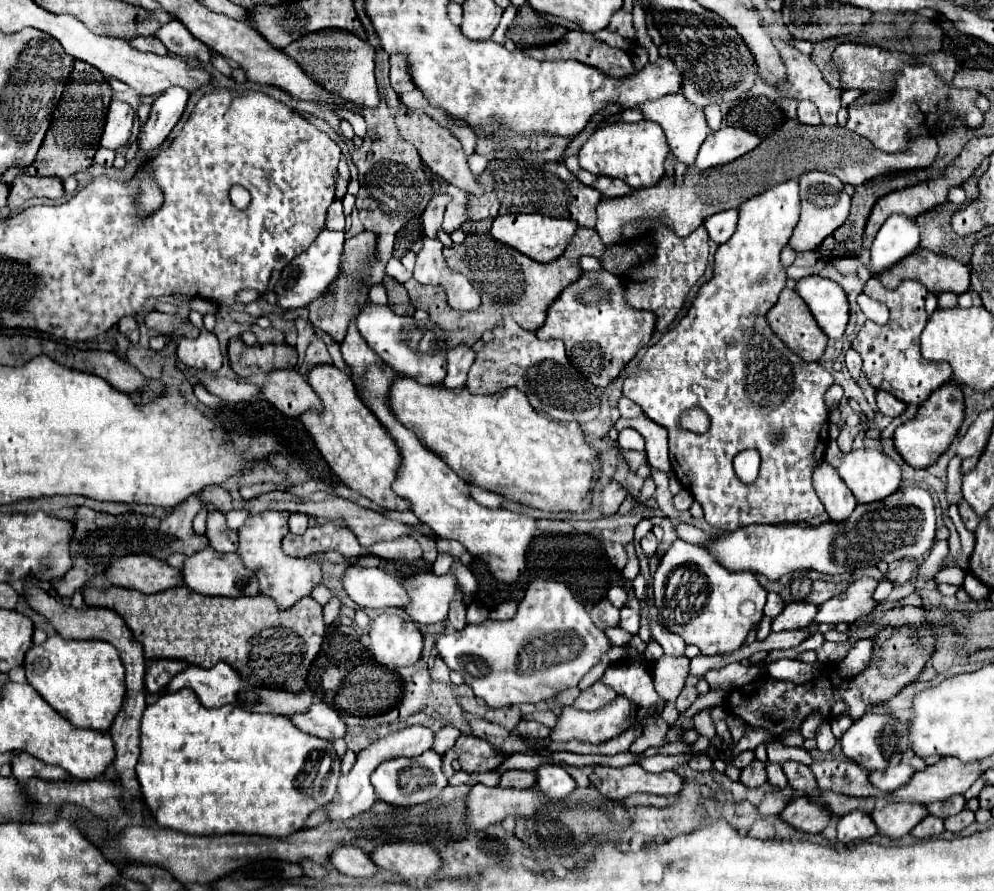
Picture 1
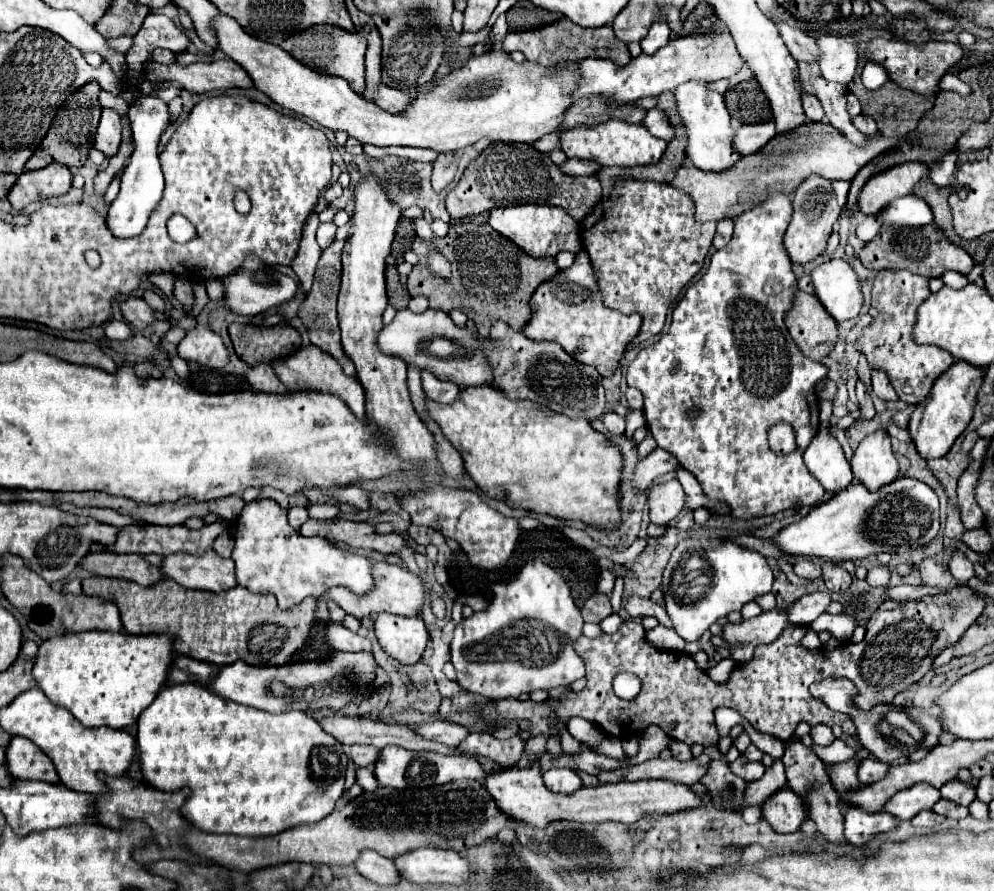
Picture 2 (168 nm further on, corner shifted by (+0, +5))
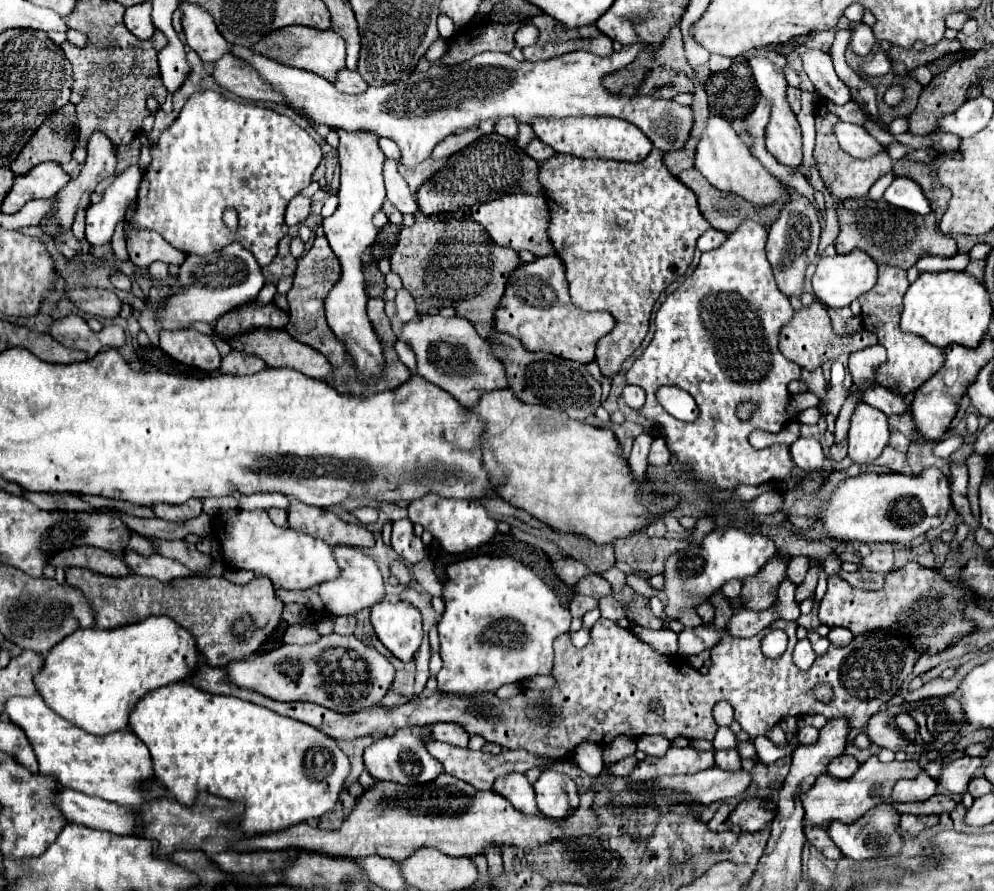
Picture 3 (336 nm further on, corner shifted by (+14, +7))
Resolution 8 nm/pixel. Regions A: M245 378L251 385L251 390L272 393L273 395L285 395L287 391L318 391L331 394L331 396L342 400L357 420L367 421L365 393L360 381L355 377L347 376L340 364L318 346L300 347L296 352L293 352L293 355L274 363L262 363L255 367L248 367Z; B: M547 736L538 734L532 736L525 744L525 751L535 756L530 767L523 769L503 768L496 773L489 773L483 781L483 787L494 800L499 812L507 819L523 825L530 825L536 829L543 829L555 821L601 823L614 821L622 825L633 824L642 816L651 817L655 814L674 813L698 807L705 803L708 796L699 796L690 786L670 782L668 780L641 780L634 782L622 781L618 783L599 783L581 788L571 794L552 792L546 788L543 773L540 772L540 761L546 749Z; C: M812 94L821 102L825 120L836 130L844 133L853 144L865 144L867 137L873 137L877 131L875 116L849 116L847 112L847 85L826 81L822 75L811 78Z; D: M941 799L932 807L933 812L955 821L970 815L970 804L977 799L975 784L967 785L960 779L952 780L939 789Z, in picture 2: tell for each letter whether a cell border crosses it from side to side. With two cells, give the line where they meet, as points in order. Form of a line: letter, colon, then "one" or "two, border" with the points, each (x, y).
A: two, border (271, 363), (275, 375), (287, 390)
B: one
C: two, border (851, 117), (852, 124), (867, 136)
D: two, border (941, 799), (948, 799), (951, 802), (968, 807)

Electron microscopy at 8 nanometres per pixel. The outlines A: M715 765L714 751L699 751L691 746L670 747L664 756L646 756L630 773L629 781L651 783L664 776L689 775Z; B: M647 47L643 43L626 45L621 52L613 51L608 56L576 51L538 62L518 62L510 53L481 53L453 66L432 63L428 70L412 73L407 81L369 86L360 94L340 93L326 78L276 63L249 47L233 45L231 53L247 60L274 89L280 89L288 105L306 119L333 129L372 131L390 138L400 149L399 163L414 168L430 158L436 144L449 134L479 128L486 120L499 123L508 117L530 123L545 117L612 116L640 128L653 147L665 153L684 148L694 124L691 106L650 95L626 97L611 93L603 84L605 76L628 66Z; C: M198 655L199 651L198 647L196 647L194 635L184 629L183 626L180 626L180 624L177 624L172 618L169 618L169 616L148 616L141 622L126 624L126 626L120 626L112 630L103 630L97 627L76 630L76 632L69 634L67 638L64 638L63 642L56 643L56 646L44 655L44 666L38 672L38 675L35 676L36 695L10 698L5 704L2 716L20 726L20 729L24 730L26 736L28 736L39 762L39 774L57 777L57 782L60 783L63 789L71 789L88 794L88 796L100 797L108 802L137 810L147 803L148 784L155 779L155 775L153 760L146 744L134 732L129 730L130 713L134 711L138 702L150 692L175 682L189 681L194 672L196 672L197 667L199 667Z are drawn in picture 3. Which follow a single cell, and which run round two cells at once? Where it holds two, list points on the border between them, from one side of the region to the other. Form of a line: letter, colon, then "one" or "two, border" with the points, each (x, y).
A: one
B: one
C: two, border (37, 692), (53, 711), (90, 733), (106, 734), (112, 731), (128, 730)

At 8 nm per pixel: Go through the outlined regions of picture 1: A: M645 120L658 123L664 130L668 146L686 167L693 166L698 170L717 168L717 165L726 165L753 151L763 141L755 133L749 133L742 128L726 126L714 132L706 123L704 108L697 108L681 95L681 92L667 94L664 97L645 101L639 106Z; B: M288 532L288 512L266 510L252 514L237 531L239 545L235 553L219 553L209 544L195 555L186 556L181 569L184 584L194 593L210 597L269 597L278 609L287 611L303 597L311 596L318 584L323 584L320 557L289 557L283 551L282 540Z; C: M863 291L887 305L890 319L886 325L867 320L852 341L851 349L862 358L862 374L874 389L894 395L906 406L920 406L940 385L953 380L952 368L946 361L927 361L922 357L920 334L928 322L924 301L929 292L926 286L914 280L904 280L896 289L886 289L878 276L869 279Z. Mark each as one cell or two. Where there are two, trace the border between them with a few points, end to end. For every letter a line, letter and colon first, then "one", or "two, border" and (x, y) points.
A: two, border (714, 132), (699, 146), (693, 165)
B: two, border (235, 551), (241, 562), (257, 578), (259, 594)
C: one

